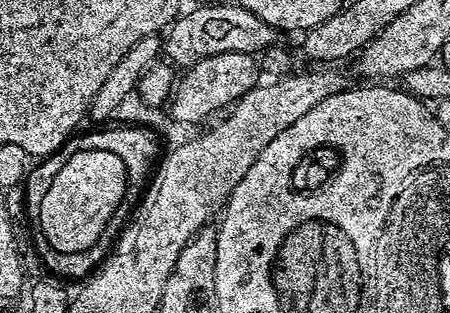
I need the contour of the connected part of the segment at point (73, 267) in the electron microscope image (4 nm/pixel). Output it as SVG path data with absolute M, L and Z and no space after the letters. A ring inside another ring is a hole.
M119 122L115 124L119 132L115 132L111 126L95 126L90 129L91 140L79 140L79 144L91 144L91 150L109 150L109 154L117 154L117 158L121 158L121 162L125 162L125 174L127 175L127 189L121 198L121 202L117 206L117 210L113 210L113 218L109 218L109 222L105 226L105 230L101 230L101 238L97 238L97 242L93 242L93 246L89 246L89 250L84 252L74 252L73 254L65 254L53 250L53 246L49 246L49 242L45 238L45 234L36 231L35 235L35 252L39 255L41 263L47 267L46 271L56 278L62 278L64 281L74 282L82 281L91 275L104 260L107 255L115 247L115 241L119 239L120 232L123 231L126 223L131 218L131 213L135 207L139 205L139 201L143 198L143 193L157 167L157 161L160 159L159 140L155 137L154 127L147 126L145 131L139 132L143 126L139 122Z

